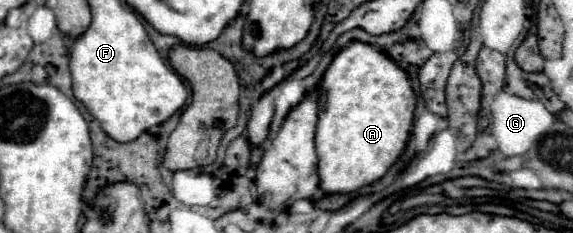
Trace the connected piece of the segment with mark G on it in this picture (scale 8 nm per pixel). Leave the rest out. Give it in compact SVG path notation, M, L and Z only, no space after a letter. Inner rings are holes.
M498 94L498 98L494 98L494 102L490 104L490 110L492 110L492 134L498 142L498 148L500 152L508 158L508 156L522 156L530 150L532 142L546 134L548 128L556 122L556 116L550 114L544 106L544 102L538 102L538 100L524 100L524 98L518 98L514 94Z

